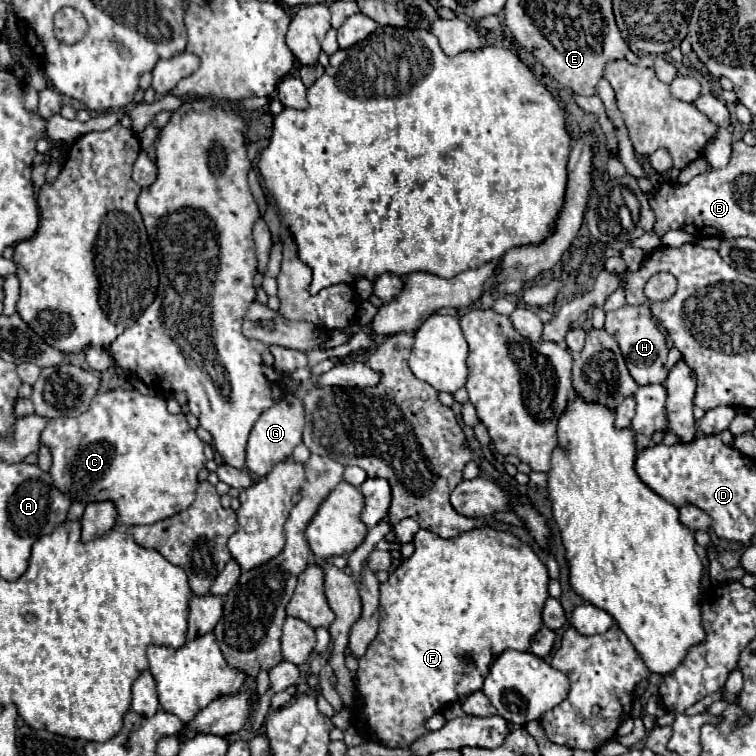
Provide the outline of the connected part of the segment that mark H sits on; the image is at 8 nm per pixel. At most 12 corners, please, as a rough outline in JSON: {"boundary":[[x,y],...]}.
{"boundary":[[648,305],[606,313],[638,385],[666,381],[666,337]]}

